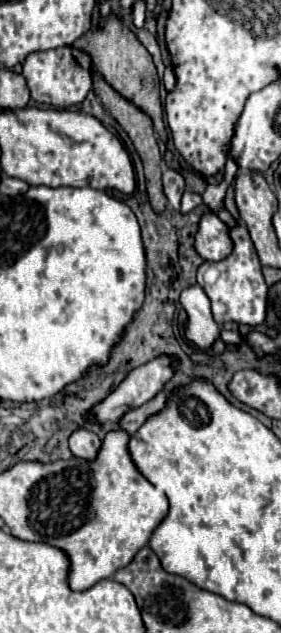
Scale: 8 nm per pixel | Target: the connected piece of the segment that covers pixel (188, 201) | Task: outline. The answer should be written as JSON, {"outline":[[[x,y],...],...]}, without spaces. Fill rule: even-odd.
{"outline":[[[185,191],[181,199],[180,212],[187,214],[200,204],[202,204],[201,195]]]}

